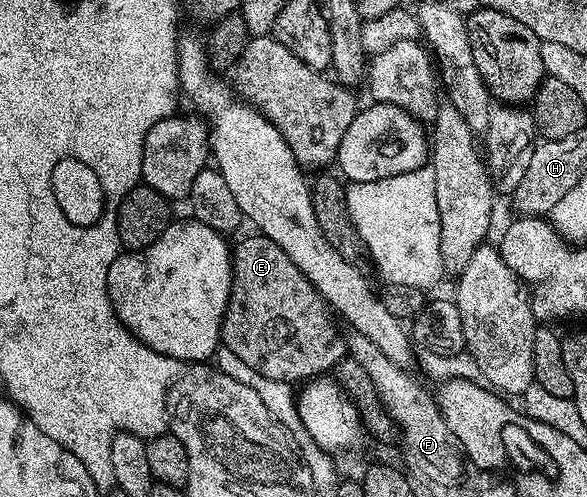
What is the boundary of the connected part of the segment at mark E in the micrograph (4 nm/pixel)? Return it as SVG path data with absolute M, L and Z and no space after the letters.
M252 232L249 238L241 240L231 251L232 287L220 329L222 345L270 380L304 384L309 380L335 371L336 365L346 357L346 338L336 327L337 319L330 313L324 297L306 280L306 276L266 235Z

